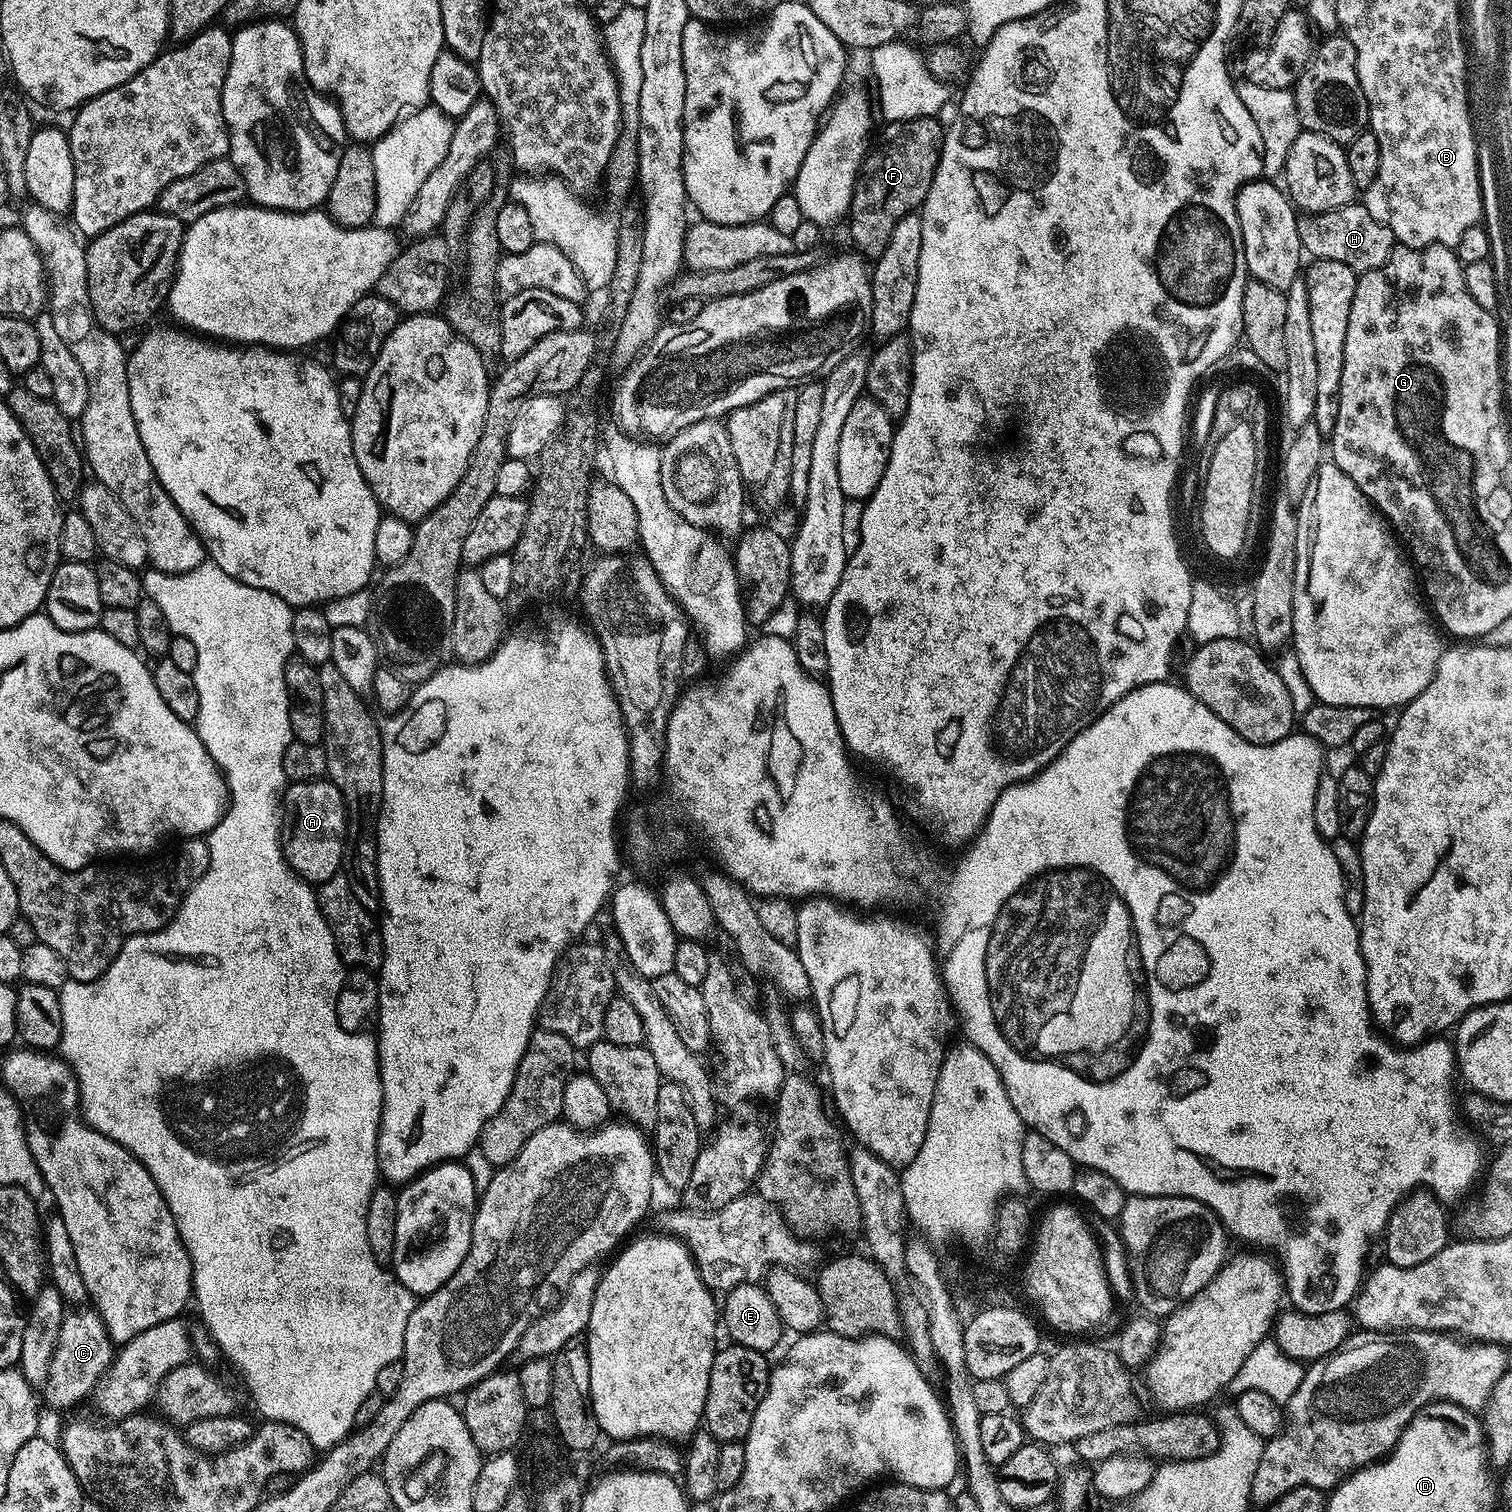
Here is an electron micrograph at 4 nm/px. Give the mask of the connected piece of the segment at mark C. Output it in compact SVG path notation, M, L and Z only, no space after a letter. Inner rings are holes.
M72 1310L62 1322L56 1349L49 1364L48 1377L42 1385L42 1400L52 1408L72 1408L93 1395L96 1383L112 1365L114 1345L95 1311Z

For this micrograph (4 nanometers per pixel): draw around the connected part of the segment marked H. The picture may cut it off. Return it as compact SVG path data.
M1353 202L1328 212L1304 214L1298 219L1298 238L1301 249L1316 260L1342 262L1357 274L1380 268L1392 257L1392 232L1366 210L1363 203Z

